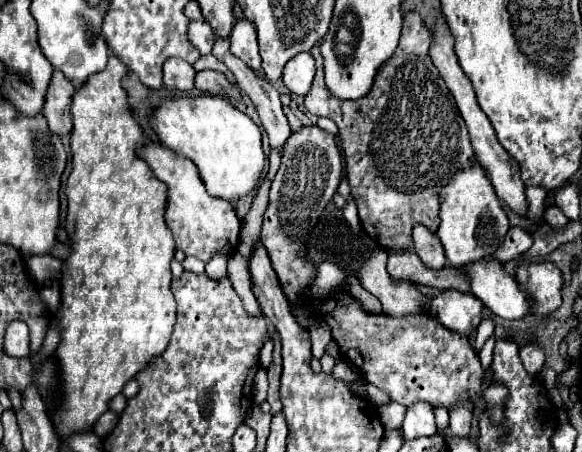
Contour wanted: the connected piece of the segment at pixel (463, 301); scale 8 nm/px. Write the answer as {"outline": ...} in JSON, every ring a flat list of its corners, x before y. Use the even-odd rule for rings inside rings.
{"outline":[[448,289,432,299,430,313,452,333,472,337,482,321,482,301,472,293]]}

